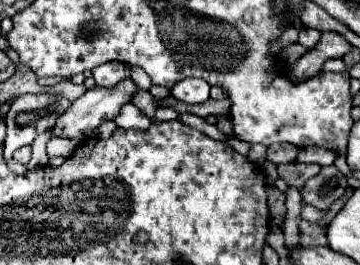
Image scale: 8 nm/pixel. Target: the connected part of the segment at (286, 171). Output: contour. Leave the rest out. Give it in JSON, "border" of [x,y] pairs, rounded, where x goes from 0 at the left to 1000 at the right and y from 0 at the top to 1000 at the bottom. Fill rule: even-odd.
{"border":[[[794,615],[794,623],[772,623],[772,660],[778,675],[794,683],[800,706],[822,706],[839,713],[844,691],[883,660],[889,623],[856,623],[856,615]]]}

